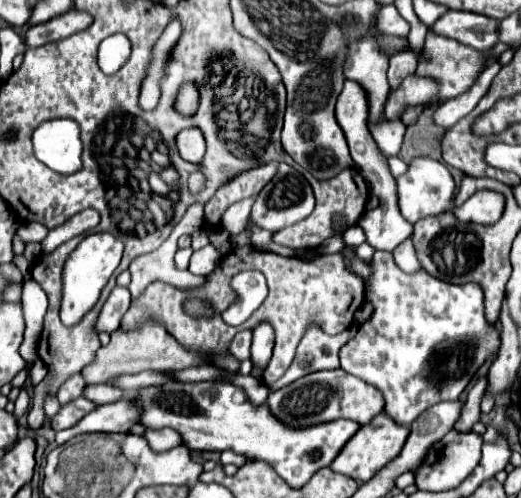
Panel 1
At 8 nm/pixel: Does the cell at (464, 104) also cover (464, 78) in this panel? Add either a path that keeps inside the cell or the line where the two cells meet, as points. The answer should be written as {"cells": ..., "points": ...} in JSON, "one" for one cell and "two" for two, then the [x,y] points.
{"cells":"two","points":[[439,105],[457,98],[471,89],[478,81],[479,75],[488,65]]}

